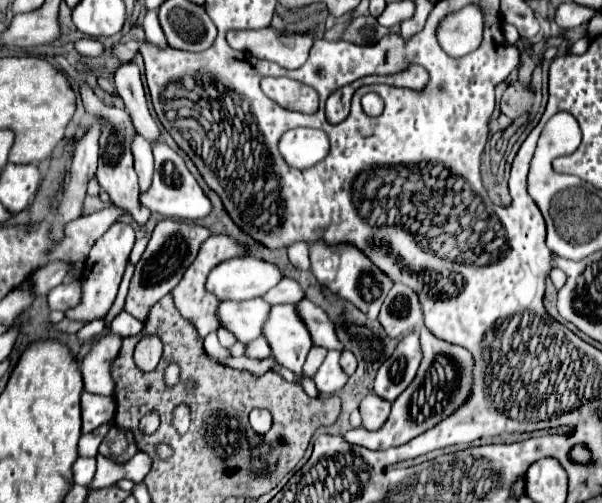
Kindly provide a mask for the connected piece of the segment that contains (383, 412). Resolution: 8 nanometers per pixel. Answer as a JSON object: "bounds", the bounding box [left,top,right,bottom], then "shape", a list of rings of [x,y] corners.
{"bounds":[361,394,391,430],"shape":[[[369,394],[361,402],[361,418],[363,418],[363,428],[367,430],[379,430],[391,412],[391,404],[379,398],[377,394]]]}

